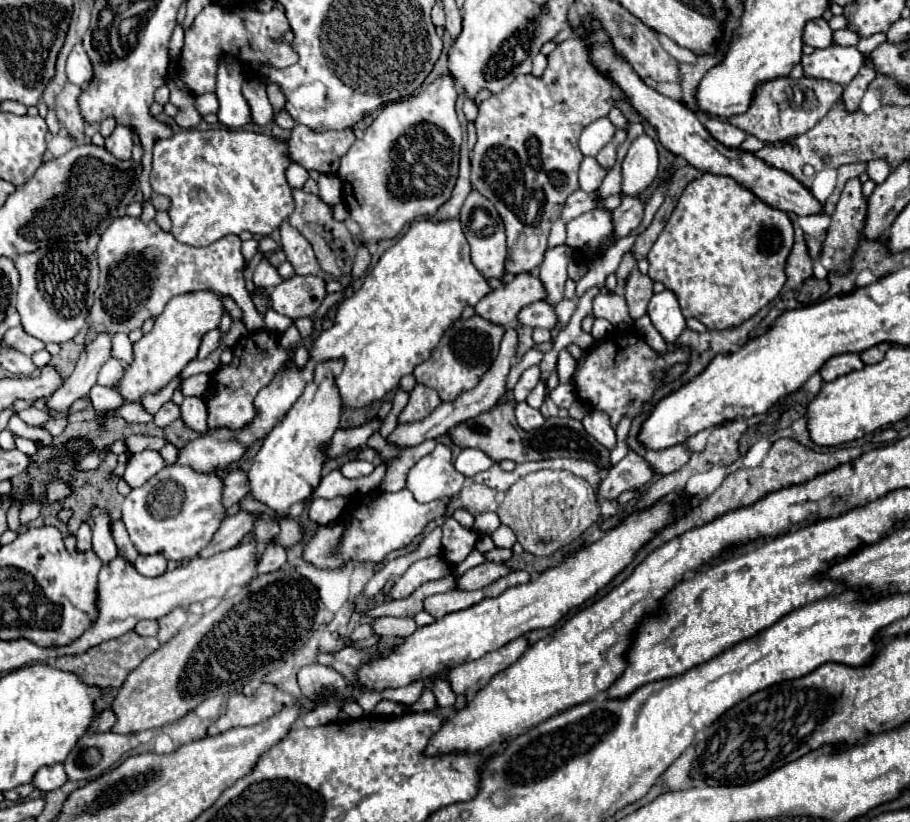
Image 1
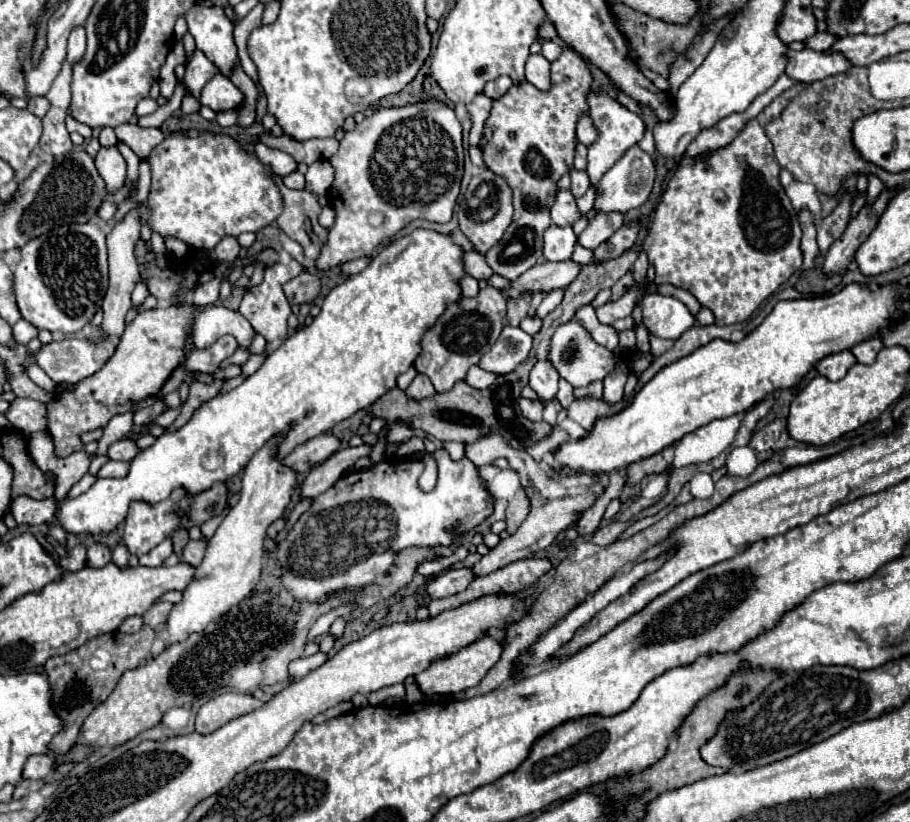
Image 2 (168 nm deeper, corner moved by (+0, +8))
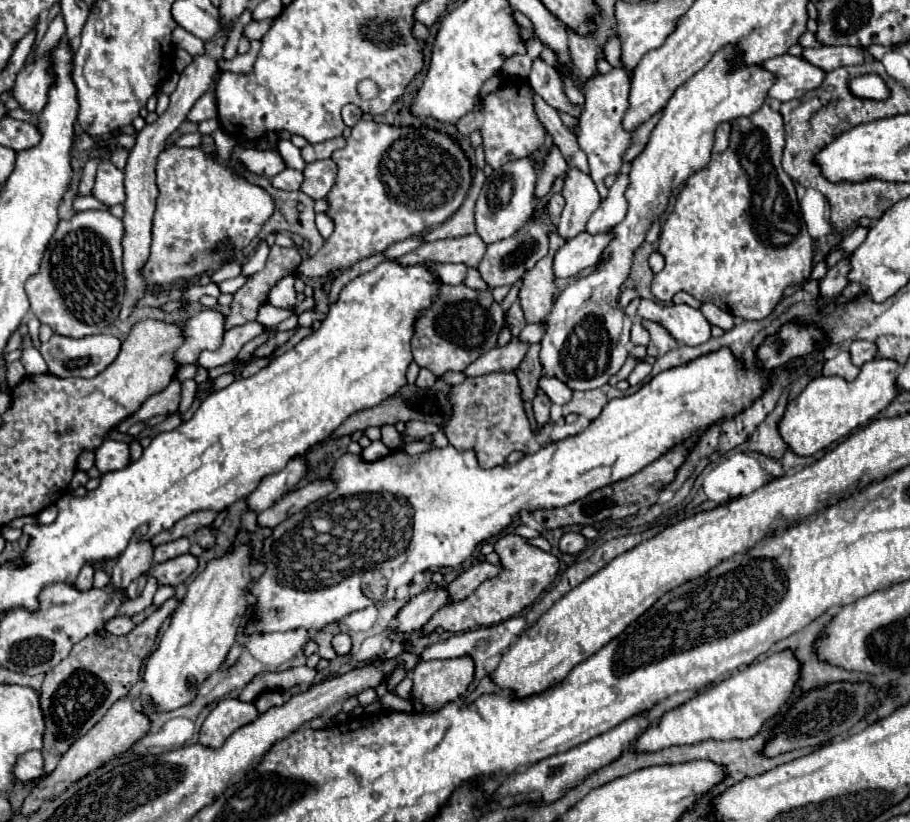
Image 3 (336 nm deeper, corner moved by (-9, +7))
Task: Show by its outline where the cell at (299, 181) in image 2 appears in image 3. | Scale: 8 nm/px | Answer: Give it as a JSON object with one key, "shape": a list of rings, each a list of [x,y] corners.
{"shape":[[[286,168],[284,172],[280,172],[272,178],[272,186],[280,188],[280,190],[300,190],[302,182],[304,182],[304,174],[300,170],[292,170],[292,168]]]}

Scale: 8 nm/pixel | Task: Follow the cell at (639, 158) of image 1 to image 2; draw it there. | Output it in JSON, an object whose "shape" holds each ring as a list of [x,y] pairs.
{"shape":[[[633,145],[599,181],[597,195],[595,195],[595,209],[597,213],[627,213],[629,209],[641,207],[653,189],[655,183],[655,165],[651,157],[639,149],[639,145]]]}

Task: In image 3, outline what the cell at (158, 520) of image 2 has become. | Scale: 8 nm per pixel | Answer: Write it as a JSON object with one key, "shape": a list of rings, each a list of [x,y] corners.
{"shape":[[[148,524],[140,526],[134,532],[128,548],[120,554],[120,558],[112,570],[112,582],[118,588],[126,588],[136,576],[150,570],[154,546],[150,540],[142,540],[146,536],[146,532],[148,532]]]}

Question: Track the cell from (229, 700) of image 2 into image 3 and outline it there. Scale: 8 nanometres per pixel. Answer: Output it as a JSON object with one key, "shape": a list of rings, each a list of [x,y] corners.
{"shape":[[[224,698],[208,714],[200,730],[200,744],[210,748],[220,748],[224,740],[240,726],[258,718],[254,702],[242,702],[238,698]]]}

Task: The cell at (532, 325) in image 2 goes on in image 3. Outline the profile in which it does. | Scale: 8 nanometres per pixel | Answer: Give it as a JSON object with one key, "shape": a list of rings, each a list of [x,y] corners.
{"shape":[[[514,304],[514,306],[510,308],[506,322],[510,324],[510,328],[512,328],[512,334],[514,334],[514,336],[518,336],[518,334],[524,330],[526,320],[524,320],[524,312],[522,312],[520,304]]]}

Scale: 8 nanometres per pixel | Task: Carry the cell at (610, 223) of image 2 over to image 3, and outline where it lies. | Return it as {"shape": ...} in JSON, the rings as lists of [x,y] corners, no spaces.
{"shape":[[[612,230],[588,234],[582,232],[578,238],[566,242],[554,256],[554,274],[556,278],[570,278],[580,270],[598,264],[600,254],[604,252],[606,244],[614,238]]]}

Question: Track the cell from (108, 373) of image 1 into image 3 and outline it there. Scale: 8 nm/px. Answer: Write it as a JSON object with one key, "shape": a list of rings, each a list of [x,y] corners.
{"shape":[[[54,334],[48,342],[40,346],[40,354],[48,364],[48,372],[58,378],[70,378],[70,376],[94,378],[116,360],[118,352],[120,352],[120,338],[114,334],[94,334],[86,338],[68,338]]]}

